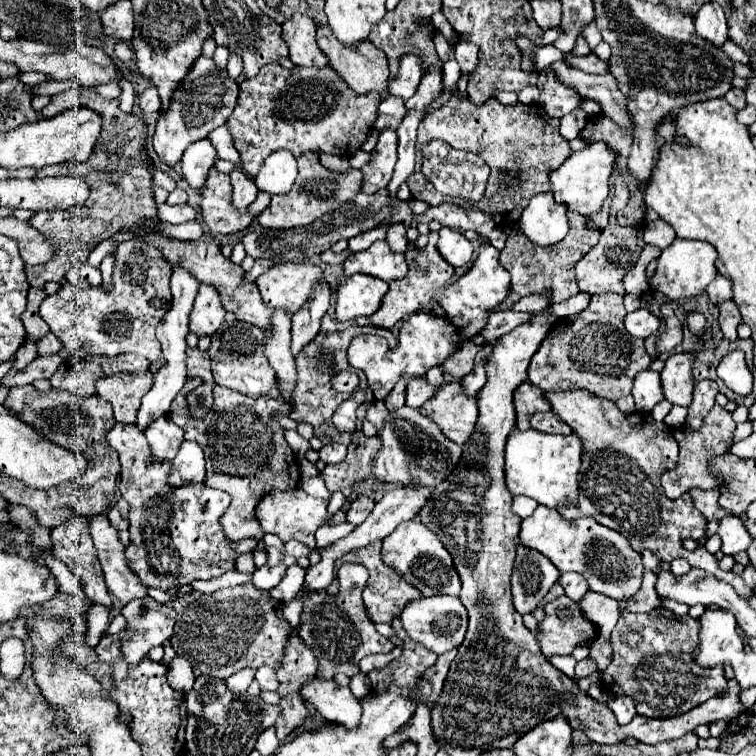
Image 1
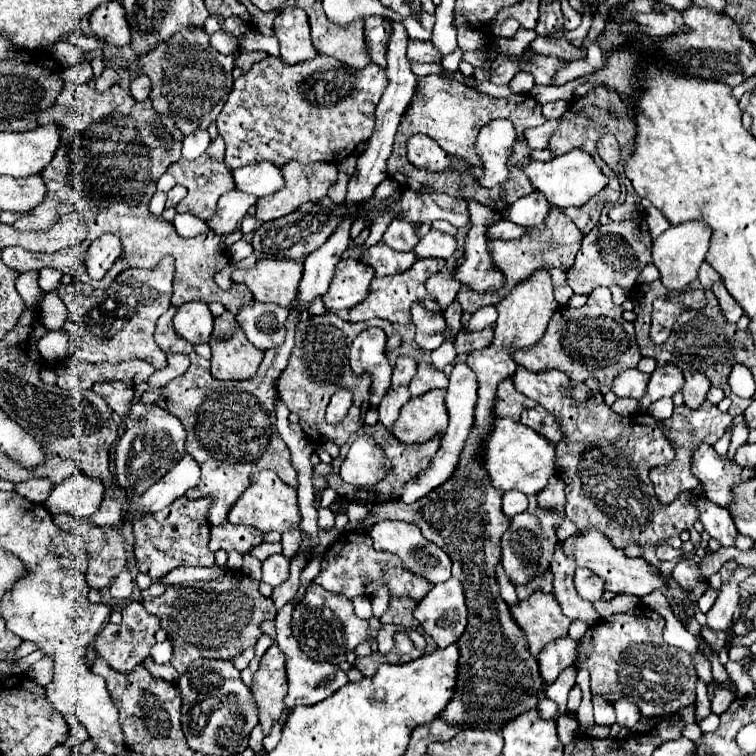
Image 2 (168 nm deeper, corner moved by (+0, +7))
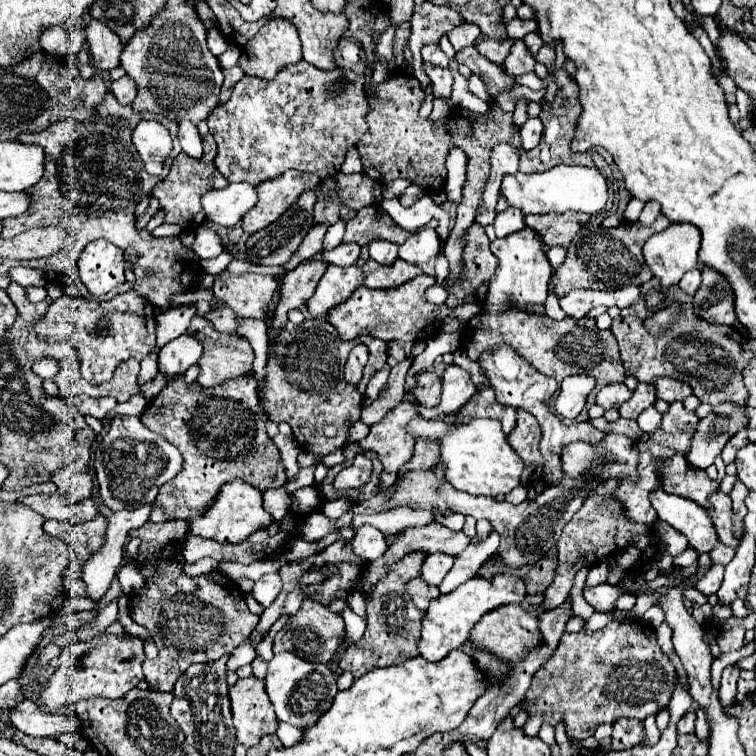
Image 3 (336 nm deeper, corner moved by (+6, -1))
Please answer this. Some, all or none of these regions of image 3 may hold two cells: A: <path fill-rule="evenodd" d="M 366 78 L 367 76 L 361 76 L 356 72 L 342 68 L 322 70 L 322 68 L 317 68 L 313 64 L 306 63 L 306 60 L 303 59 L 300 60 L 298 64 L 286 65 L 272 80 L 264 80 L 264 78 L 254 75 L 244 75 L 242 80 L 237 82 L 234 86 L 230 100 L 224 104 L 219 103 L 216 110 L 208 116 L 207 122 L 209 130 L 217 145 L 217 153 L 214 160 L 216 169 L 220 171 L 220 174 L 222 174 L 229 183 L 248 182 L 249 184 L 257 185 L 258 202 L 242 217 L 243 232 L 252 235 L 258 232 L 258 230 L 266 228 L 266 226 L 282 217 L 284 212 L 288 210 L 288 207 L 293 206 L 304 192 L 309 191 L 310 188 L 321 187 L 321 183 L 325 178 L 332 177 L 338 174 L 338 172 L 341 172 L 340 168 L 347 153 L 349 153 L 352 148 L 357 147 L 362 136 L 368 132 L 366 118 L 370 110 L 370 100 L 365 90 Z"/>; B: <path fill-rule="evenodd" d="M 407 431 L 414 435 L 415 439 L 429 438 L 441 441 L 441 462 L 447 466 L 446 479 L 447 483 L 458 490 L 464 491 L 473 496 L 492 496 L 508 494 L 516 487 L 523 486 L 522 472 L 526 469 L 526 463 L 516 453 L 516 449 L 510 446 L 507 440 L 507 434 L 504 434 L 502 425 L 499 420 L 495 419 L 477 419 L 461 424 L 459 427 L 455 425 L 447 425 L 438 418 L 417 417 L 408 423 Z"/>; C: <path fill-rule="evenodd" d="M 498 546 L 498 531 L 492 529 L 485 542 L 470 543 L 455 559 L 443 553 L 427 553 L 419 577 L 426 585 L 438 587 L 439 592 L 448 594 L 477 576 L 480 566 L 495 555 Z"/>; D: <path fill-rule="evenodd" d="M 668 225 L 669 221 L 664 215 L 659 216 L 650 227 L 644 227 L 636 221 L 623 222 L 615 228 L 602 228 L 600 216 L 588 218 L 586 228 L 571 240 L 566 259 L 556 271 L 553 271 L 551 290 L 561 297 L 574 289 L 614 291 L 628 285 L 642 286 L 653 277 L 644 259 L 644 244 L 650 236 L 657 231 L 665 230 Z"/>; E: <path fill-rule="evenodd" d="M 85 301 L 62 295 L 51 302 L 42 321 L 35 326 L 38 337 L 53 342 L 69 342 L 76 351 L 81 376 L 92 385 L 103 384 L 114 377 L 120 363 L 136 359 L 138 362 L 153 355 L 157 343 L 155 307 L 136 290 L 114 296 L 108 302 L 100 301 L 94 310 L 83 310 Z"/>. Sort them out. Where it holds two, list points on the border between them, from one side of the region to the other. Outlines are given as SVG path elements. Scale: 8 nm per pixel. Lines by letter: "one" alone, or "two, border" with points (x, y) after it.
A: two, border (321, 181), (314, 173), (288, 169), (280, 175), (256, 184)
B: one
C: two, border (455, 559), (441, 582), (436, 586)
D: one
E: one

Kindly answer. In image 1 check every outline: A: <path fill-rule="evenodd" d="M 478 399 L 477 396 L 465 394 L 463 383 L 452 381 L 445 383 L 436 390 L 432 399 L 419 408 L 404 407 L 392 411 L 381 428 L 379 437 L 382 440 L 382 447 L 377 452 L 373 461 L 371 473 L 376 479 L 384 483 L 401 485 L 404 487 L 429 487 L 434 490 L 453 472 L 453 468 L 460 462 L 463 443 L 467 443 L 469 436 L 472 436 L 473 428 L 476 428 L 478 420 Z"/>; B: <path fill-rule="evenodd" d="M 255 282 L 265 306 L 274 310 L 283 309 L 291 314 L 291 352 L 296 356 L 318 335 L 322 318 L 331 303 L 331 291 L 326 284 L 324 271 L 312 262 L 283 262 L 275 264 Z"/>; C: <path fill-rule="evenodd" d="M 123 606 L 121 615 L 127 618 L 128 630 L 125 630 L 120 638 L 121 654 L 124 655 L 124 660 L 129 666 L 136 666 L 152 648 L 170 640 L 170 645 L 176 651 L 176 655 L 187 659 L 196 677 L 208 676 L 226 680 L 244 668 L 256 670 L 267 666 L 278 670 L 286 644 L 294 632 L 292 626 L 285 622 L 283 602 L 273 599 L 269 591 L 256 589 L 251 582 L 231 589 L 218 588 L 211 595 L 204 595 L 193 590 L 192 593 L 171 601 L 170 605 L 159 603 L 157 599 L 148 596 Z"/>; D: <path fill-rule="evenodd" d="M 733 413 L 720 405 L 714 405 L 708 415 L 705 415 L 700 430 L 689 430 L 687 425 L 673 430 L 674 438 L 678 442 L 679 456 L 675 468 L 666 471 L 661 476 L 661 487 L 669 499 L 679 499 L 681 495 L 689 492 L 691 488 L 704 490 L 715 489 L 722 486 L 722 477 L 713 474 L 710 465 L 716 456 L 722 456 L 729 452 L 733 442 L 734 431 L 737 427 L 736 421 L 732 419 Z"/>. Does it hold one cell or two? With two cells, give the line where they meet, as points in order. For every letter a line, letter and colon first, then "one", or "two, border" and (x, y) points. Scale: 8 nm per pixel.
A: two, border (419, 408), (419, 411), (426, 414), (450, 439), (462, 444)
B: two, border (325, 284), (317, 285), (309, 299), (291, 314)
C: two, border (169, 605), (176, 613), (170, 639)
D: one

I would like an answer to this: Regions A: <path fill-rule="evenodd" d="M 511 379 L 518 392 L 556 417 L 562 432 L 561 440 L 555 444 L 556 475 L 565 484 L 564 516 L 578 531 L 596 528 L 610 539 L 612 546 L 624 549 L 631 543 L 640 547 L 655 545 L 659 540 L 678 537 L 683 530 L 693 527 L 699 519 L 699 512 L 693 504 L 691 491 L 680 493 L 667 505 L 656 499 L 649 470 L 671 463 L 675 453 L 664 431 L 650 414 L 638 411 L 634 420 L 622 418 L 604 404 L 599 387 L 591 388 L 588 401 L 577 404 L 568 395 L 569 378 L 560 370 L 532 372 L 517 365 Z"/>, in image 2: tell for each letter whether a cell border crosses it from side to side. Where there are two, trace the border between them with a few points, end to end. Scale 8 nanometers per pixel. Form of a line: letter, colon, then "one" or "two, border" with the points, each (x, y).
A: one

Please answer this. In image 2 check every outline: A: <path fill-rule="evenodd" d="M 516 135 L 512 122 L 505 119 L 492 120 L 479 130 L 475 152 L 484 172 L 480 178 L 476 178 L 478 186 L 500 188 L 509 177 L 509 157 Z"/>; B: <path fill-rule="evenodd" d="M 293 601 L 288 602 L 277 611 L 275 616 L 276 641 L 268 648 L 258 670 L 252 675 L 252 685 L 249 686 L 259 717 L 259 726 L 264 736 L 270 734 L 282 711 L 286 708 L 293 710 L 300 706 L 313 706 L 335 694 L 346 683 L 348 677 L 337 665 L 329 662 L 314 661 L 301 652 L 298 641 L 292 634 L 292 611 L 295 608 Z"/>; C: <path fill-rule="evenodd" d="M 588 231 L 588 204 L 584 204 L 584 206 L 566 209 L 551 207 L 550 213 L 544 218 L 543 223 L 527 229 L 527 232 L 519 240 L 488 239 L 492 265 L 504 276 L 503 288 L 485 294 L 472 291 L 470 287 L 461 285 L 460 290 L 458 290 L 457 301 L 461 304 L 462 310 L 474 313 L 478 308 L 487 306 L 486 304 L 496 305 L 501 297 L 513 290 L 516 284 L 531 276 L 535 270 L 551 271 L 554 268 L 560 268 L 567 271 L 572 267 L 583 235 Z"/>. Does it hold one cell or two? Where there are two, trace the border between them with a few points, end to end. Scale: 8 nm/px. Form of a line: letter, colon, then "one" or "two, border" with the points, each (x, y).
A: one
B: two, border (274, 642), (284, 657), (287, 688), (283, 703), (287, 707)
C: two, border (563, 209), (562, 211), (582, 235)

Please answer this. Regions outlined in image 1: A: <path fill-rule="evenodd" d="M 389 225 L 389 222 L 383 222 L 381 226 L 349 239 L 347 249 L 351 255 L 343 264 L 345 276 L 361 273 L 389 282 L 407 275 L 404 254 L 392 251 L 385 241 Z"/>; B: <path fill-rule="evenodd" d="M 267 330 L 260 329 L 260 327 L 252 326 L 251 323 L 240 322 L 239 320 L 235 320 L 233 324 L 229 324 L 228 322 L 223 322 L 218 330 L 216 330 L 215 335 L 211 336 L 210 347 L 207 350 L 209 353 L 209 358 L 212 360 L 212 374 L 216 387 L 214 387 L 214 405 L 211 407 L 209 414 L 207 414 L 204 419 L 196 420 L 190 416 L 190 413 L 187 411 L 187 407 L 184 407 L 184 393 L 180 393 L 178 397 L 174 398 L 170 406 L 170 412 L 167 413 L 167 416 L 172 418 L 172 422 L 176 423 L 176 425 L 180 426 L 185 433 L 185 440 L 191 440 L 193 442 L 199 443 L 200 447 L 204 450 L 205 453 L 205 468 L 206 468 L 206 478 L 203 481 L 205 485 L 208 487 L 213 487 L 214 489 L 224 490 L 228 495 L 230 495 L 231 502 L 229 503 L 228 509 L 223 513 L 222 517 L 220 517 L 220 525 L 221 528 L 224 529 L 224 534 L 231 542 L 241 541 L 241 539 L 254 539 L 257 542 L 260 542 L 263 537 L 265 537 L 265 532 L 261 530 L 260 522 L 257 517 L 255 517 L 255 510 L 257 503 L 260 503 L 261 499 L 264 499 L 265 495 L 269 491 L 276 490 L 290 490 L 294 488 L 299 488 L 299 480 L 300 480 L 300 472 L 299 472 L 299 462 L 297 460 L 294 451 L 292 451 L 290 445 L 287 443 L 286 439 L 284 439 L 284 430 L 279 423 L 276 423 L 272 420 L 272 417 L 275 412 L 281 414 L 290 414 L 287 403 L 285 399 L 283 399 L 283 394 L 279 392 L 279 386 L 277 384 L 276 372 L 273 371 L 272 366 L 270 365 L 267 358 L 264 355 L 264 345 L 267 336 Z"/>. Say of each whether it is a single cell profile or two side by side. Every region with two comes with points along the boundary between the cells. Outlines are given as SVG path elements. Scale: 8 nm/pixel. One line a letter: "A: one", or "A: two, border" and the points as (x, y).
A: two, border (384, 239), (379, 238), (365, 249), (351, 253)
B: two, border (277, 385), (265, 394), (255, 398), (224, 386), (216, 386)

